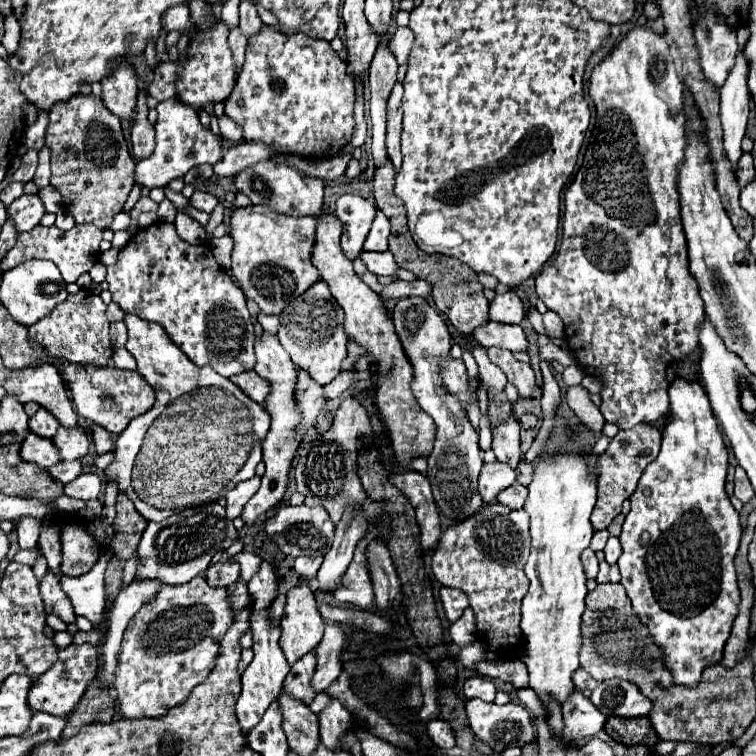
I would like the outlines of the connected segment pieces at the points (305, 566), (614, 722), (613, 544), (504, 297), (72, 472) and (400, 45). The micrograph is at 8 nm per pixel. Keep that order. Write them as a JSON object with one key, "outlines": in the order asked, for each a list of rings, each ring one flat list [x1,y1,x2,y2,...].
{"outlines":[[[301,556,301,558,295,558,295,572,301,576,301,578,313,578,317,576,317,570,319,566,323,564,323,558,307,558,307,556]],[[609,716,605,722,607,734,625,746,655,746,659,742,649,718,619,718]],[[609,538,609,542,607,542,603,552,605,552,605,560,609,564,617,564,617,558,621,556,621,544,619,544,619,540,617,538]],[[513,290,505,294,497,294,489,302,489,320,503,322,503,324,521,324,523,316,525,316,523,302]],[[71,460,71,462,59,462,51,468,45,470,53,480,61,482,61,484,67,484,71,480,75,480,79,474,81,474,81,462,79,460]],[[397,28,397,32,391,36,391,52,395,52,395,58,399,60,399,64,407,62,413,40,415,40,415,36,409,28]]]}

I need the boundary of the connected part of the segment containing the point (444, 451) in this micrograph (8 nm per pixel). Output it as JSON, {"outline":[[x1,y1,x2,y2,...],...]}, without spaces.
{"outline":[[403,298,393,308,395,332,401,340,403,352,409,358,415,378,411,380,413,394,419,406,435,420,437,434,435,446,429,454,429,470,427,478,431,480,433,498,437,508,449,516,453,522,465,520,465,516,473,516,483,508,483,500,477,490,477,478,483,466,483,454,477,444,477,430,471,426,467,412,463,412,461,402,449,394,441,380,441,360,449,356,451,350,451,334,443,320,443,316,425,300,425,298]]}

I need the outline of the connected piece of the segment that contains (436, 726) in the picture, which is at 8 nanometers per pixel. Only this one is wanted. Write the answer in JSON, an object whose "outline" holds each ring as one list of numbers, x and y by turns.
{"outline":[[431,720,427,722,427,732,435,746,439,748,453,748,455,746,455,736,451,736,451,728,447,728,447,722,443,720]]}

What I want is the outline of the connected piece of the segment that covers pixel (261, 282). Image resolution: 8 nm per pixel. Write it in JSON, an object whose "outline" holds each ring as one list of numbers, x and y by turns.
{"outline":[[251,204,231,212,229,236,235,242,231,270,243,294,255,300,263,312,281,314,291,296,301,296,319,280,319,272,311,264,315,224,317,220,311,216,285,216,263,204]]}

